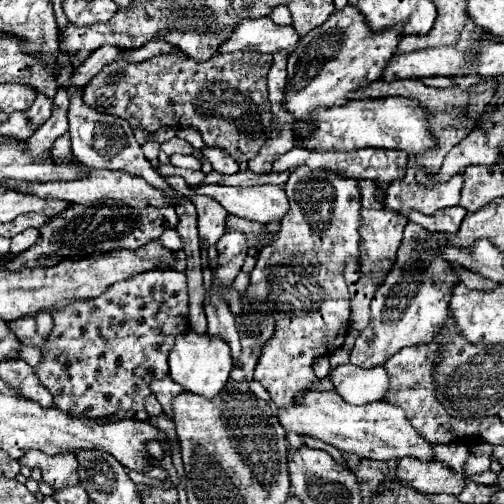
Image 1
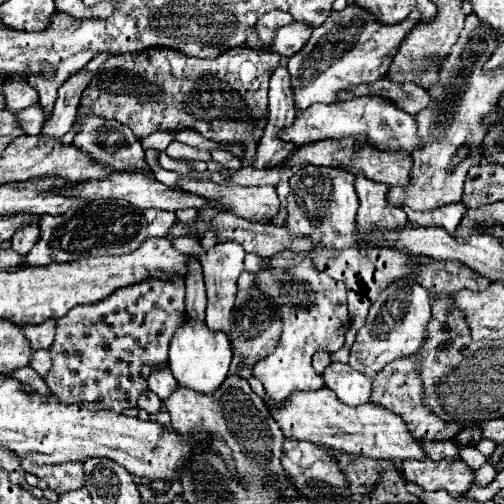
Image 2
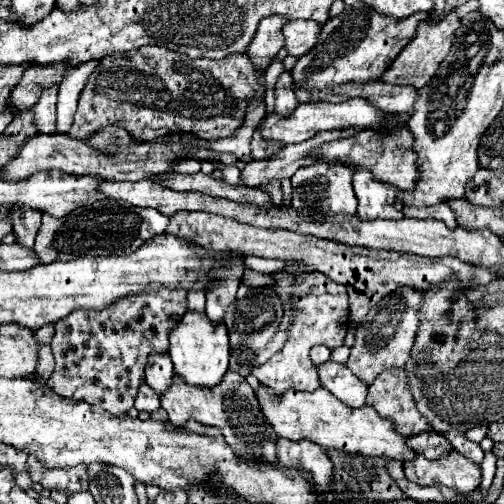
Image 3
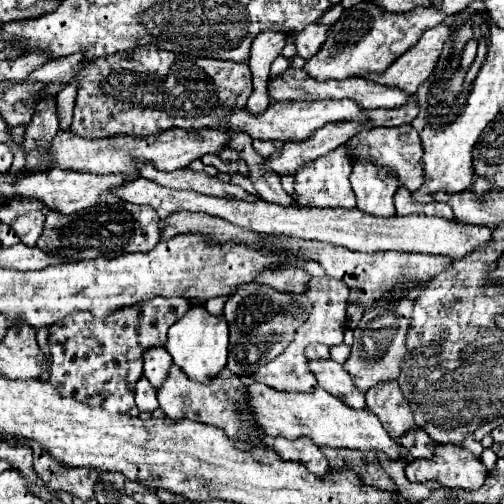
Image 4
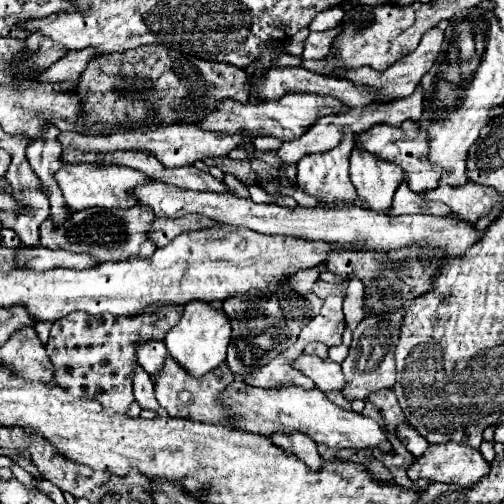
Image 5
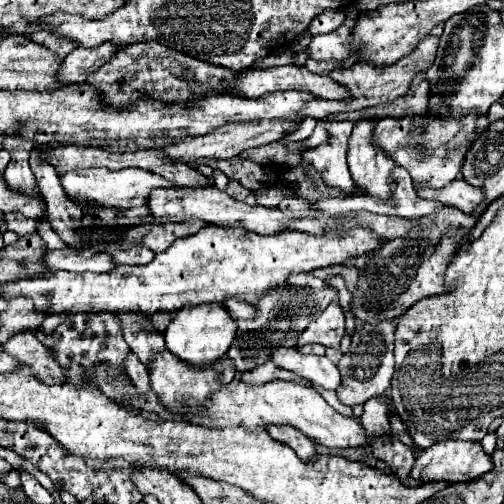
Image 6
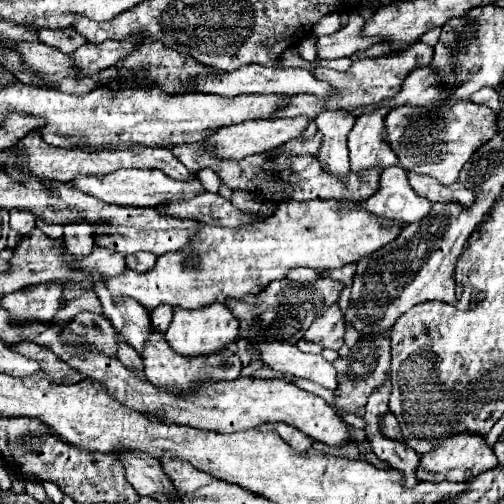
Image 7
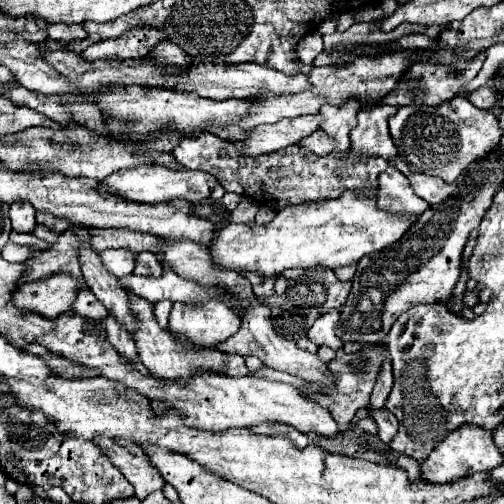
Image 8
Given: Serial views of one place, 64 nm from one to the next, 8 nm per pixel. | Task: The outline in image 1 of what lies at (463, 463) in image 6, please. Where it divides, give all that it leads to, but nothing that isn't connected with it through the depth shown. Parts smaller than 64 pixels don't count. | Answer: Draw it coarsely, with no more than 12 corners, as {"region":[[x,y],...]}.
{"region":[[398,460],[396,478],[422,494],[460,494],[444,462]]}

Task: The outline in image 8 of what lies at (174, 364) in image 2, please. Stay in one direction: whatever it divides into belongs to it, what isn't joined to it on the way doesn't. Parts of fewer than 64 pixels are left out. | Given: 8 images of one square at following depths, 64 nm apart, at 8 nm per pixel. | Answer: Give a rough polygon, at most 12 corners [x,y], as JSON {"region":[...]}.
{"region":[[212,300],[170,312],[172,334],[214,348],[236,334],[242,318]]}

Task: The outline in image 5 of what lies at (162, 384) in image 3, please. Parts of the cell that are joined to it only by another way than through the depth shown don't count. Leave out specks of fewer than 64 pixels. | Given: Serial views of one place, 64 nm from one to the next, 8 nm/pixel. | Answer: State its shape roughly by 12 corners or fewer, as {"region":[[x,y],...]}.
{"region":[[164,342],[138,348],[138,364],[156,380],[168,358]]}

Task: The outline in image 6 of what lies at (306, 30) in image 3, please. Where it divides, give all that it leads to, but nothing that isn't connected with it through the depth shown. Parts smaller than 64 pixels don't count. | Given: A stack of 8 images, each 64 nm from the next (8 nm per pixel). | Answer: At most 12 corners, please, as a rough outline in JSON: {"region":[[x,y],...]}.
{"region":[[356,10],[328,34],[312,36],[314,60],[348,58],[348,32]]}

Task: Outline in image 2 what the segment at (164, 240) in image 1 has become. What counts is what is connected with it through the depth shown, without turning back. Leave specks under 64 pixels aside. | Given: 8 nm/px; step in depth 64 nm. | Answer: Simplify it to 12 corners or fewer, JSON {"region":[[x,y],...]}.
{"region":[[166,236],[176,250],[198,254],[208,292],[206,326],[232,330],[236,280],[244,248],[234,240],[212,250],[192,238]]}

